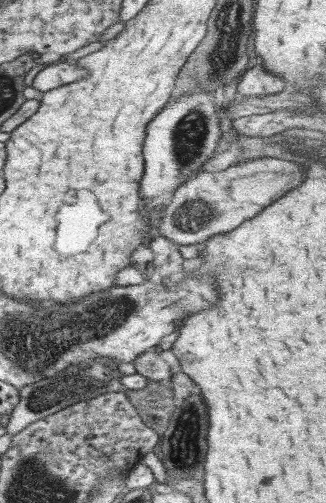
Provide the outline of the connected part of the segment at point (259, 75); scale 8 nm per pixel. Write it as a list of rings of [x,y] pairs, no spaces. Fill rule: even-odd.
[[[256,66],[245,70],[237,83],[237,96],[261,97],[279,93],[285,86],[284,81],[272,73],[267,73],[264,67]]]

